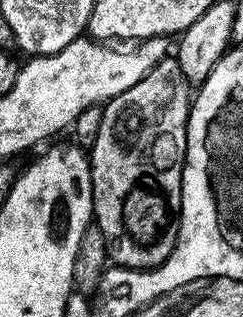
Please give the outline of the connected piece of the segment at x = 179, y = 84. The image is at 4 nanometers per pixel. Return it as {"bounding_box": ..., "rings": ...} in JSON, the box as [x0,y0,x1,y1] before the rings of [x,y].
{"bounding_box":[87,55,191,269],"rings":[[[167,55],[150,73],[143,75],[135,87],[127,87],[123,95],[115,95],[103,106],[103,123],[99,123],[99,135],[95,135],[95,143],[87,156],[93,184],[93,221],[99,231],[103,231],[105,251],[113,265],[154,269],[164,263],[175,247],[190,104],[191,86],[176,56]]]}

